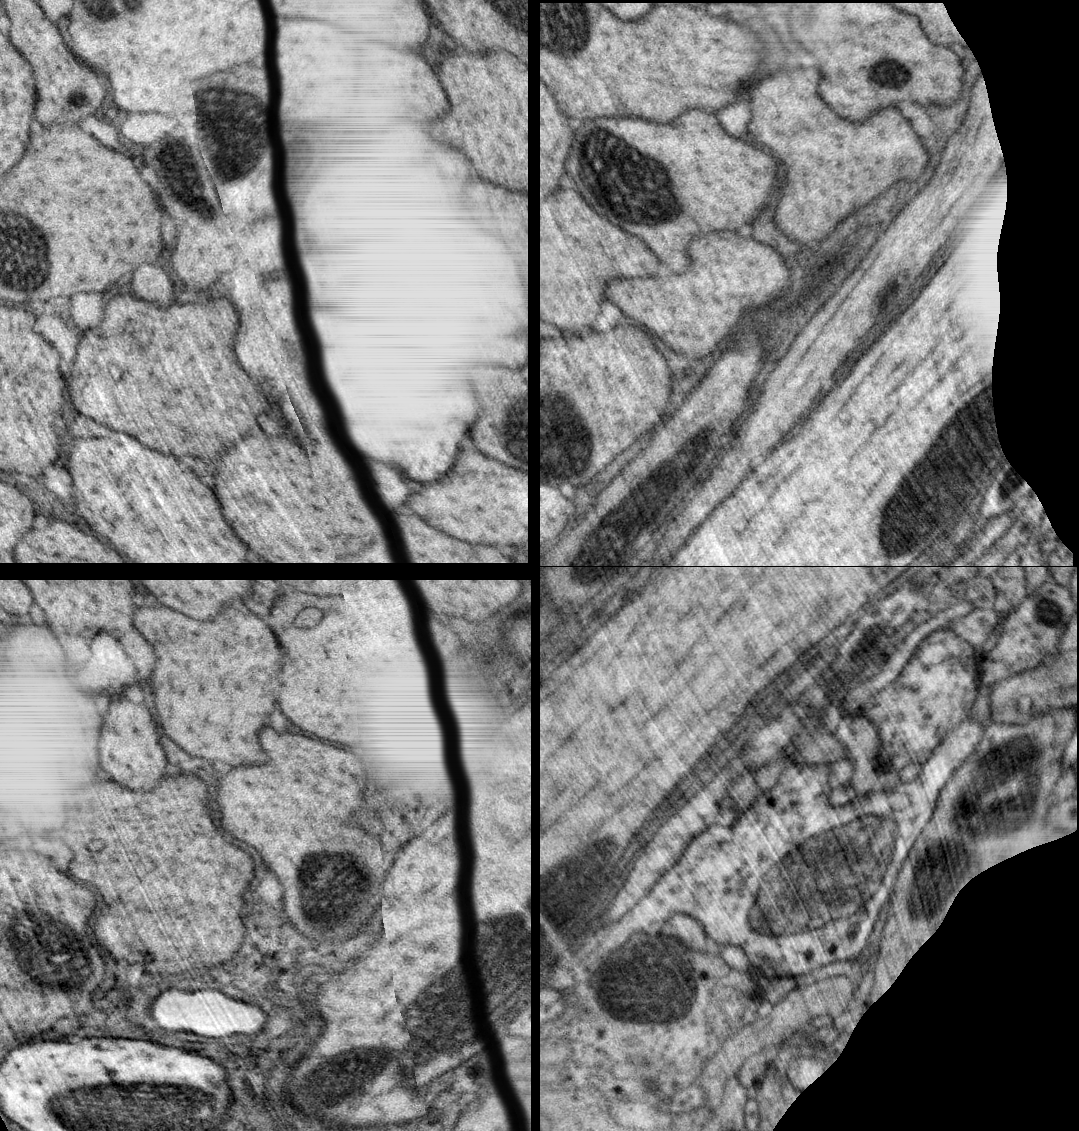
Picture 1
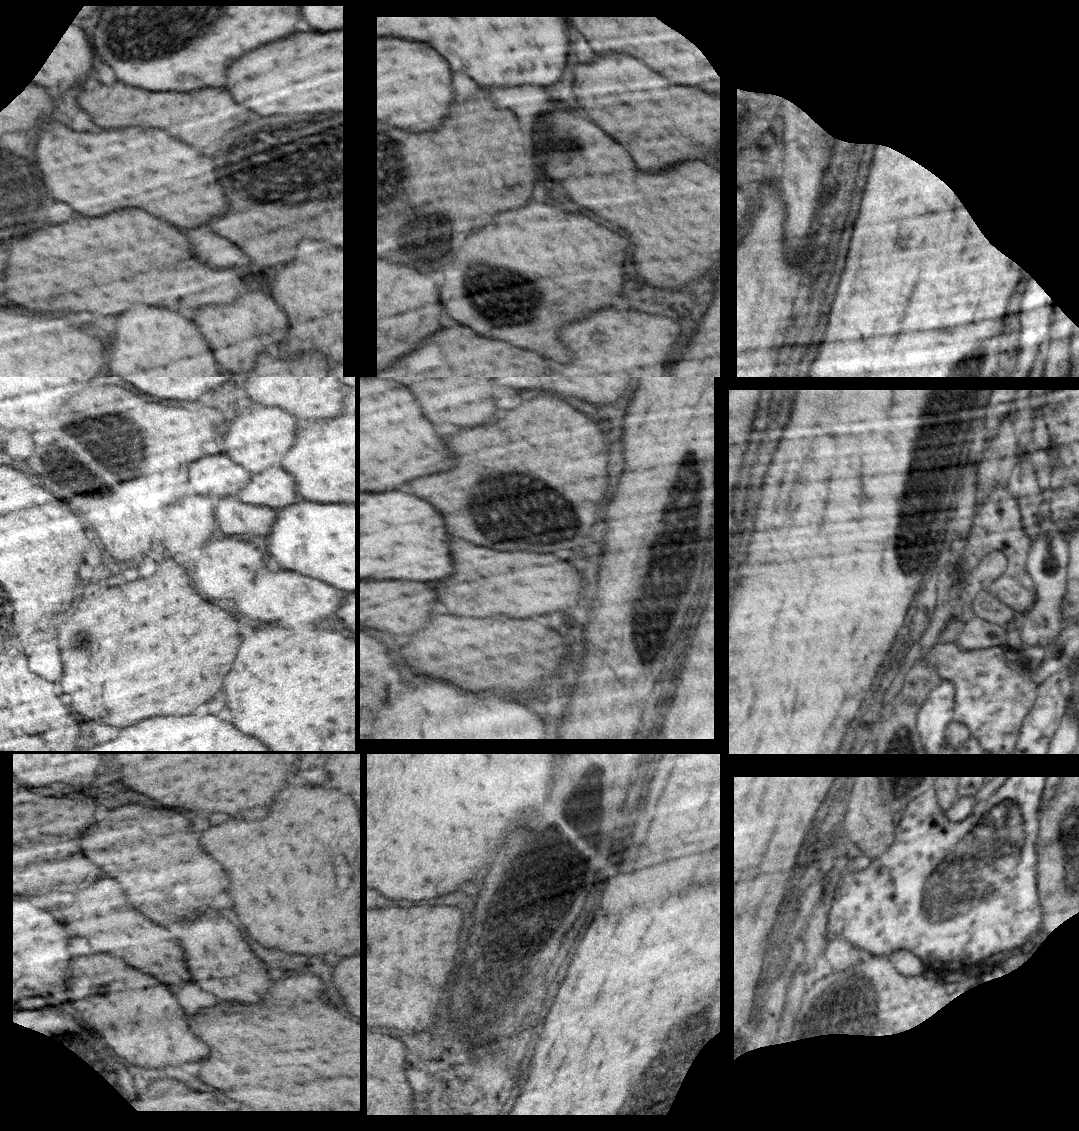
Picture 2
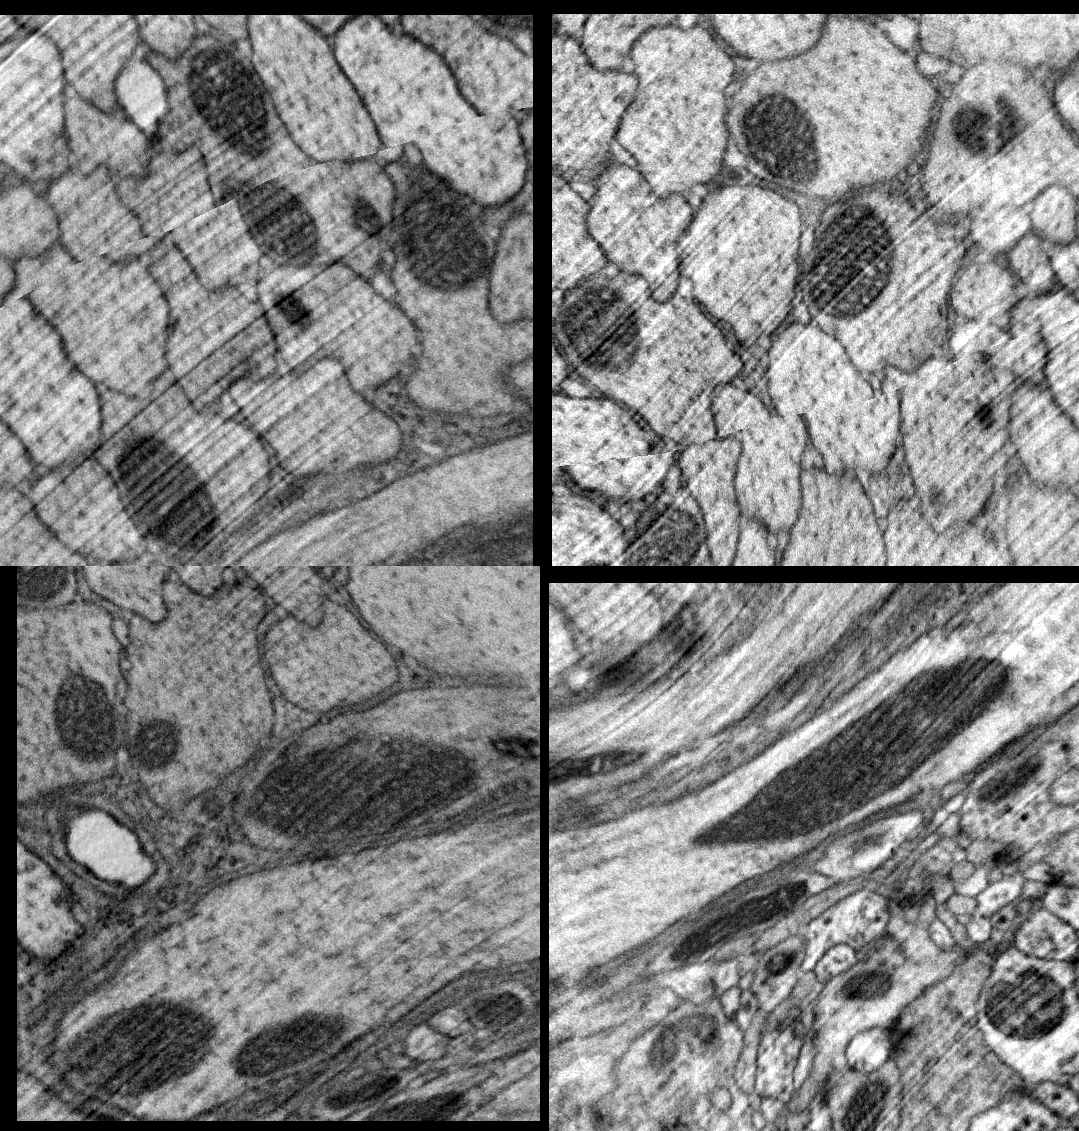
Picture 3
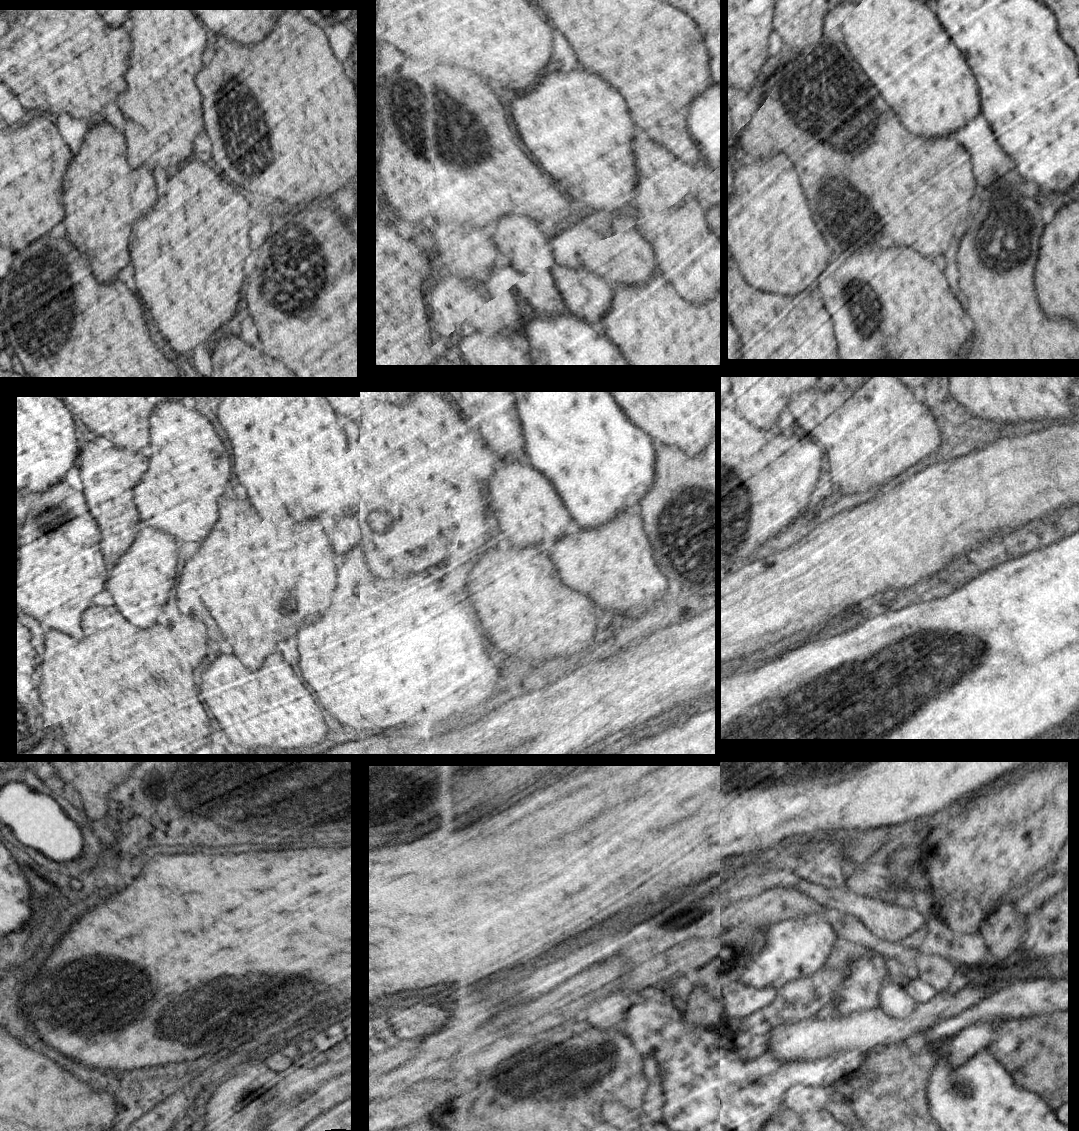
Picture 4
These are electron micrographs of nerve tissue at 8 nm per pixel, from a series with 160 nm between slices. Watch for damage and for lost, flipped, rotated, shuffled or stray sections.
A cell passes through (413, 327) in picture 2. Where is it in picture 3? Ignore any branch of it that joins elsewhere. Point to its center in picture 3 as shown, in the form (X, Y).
(181, 216)

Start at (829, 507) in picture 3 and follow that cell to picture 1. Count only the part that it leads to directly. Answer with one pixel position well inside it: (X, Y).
(213, 677)

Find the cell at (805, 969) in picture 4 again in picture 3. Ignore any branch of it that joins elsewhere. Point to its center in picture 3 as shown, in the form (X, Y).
(859, 919)

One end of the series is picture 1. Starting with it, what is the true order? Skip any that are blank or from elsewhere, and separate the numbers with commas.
1, 2, 4, 3

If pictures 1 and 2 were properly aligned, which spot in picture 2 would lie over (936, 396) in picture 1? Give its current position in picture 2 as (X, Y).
(891, 408)

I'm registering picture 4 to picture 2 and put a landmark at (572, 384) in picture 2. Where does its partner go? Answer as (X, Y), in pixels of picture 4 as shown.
(837, 476)

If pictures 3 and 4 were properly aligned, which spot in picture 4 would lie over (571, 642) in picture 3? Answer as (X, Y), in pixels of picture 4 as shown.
(486, 644)

